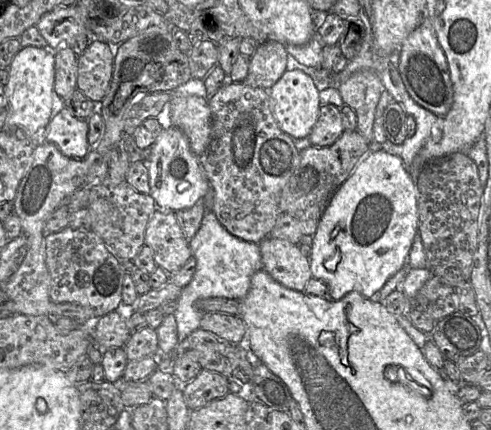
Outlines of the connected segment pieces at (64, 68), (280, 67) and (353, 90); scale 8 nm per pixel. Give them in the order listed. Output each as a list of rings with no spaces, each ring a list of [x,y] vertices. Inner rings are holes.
[[[60,47],[54,51],[55,79],[54,91],[62,99],[67,98],[77,88],[78,62],[71,47]]]
[[[275,40],[259,43],[250,57],[248,75],[244,84],[269,90],[287,71],[285,44]]]
[[[370,69],[361,70],[338,85],[343,103],[357,115],[357,131],[373,141],[375,111],[384,90],[379,74]]]

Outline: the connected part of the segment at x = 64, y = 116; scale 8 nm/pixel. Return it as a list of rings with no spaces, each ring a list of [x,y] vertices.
[[[66,107],[50,119],[42,137],[70,158],[84,159],[90,151],[87,119],[75,117]]]

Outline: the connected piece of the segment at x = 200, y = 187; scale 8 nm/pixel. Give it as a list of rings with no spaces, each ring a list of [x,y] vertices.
[[[175,126],[162,130],[151,146],[146,164],[149,170],[150,195],[159,210],[175,212],[188,209],[210,190],[202,167],[202,158],[192,152],[187,137]]]

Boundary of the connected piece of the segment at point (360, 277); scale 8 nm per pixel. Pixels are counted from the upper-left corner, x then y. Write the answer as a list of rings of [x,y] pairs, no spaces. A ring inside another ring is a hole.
[[[373,148],[358,164],[348,179],[336,191],[318,224],[316,233],[313,235],[312,251],[310,256],[312,277],[324,282],[328,286],[330,299],[332,300],[340,300],[351,291],[357,291],[366,298],[375,297],[375,295],[377,295],[392,276],[394,276],[405,265],[408,265],[408,256],[418,232],[418,191],[414,177],[405,167],[399,156],[384,150]]]

